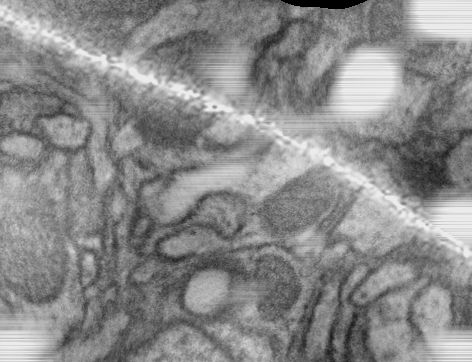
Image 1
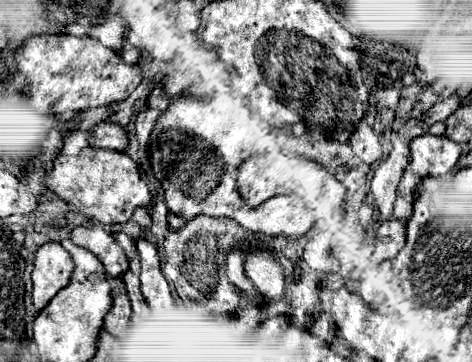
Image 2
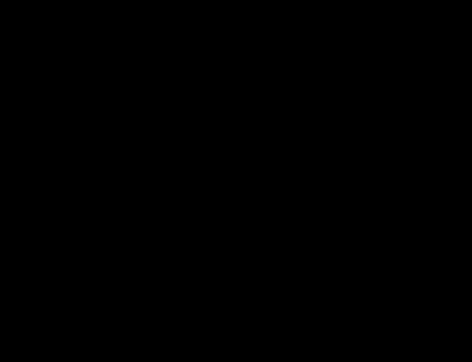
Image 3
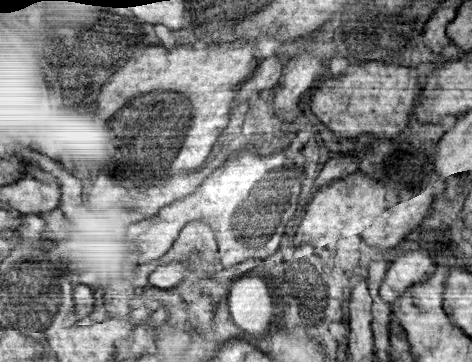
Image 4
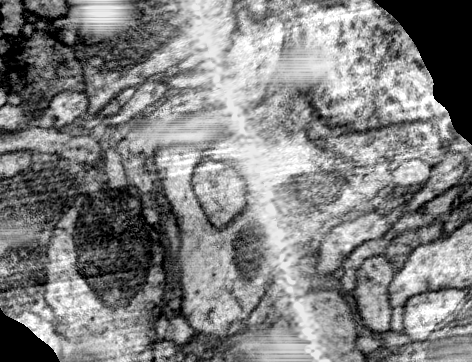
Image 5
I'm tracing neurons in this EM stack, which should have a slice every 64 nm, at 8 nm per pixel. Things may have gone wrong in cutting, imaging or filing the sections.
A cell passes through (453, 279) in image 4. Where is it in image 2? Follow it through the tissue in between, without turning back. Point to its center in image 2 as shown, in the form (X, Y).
(52, 269)

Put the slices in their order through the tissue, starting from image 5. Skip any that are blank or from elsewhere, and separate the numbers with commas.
5, 2, 1, 4

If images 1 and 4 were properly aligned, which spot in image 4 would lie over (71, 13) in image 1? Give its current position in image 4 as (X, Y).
(50, 61)

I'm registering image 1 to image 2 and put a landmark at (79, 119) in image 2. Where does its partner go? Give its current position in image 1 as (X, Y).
(377, 148)

